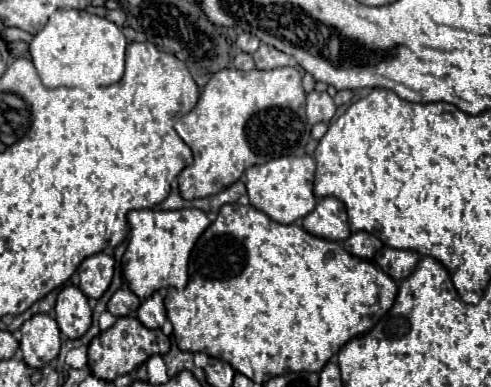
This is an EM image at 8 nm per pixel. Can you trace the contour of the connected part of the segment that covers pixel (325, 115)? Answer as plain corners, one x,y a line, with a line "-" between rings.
312,90
306,98
306,116
310,120
310,124
318,124
318,122
330,122
336,114
336,104
334,100
328,96
328,92
316,92

